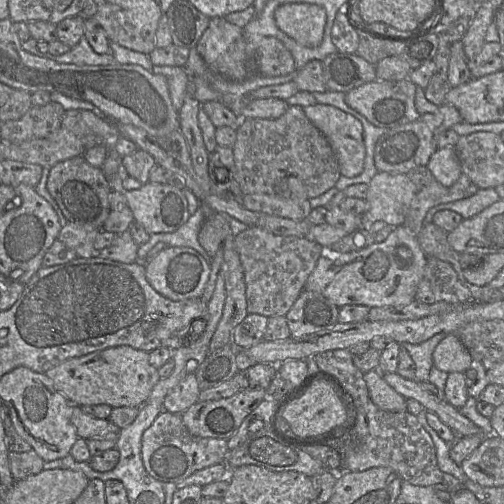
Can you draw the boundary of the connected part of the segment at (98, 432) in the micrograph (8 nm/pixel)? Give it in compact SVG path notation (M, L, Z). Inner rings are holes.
M69 401L70 420L82 439L116 439L120 429L108 419L98 419L84 413L80 406Z

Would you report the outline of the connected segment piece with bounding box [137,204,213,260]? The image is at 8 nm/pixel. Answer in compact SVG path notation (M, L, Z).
M200 204L200 207L193 213L189 220L179 227L176 231L170 233L152 233L150 239L138 246L138 260L144 260L149 251L158 243L165 243L167 246L189 247L199 252L208 259L207 252L198 241L198 234L203 222L212 210Z

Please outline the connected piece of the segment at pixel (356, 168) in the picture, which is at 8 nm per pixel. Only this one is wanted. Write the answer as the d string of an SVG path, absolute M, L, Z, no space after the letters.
M315 104L303 109L308 119L331 145L341 175L359 175L363 171L366 155L362 123L351 114L332 105Z

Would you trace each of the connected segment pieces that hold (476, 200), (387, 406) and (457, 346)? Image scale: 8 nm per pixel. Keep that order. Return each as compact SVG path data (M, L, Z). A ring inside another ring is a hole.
M494 188L479 189L474 195L454 202L440 204L429 209L424 225L431 223L435 213L441 210L450 210L460 214L464 219L472 218L487 207L500 200Z
M371 370L364 373L369 395L373 403L382 410L405 412L407 399L396 392L383 378L383 373Z
M455 334L446 336L433 352L433 364L437 369L446 373L465 373L473 358L463 343Z

